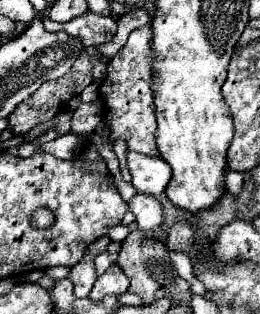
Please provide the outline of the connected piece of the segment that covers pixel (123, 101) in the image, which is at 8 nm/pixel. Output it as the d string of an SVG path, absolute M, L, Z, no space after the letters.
M144 25L130 33L126 45L108 63L108 75L100 87L100 93L102 93L104 105L106 105L104 121L112 133L108 137L108 141L124 139L128 149L156 157L158 147L156 147L156 135L154 135L156 133L156 115L154 115L154 97L152 97L150 41L152 41L150 25Z

